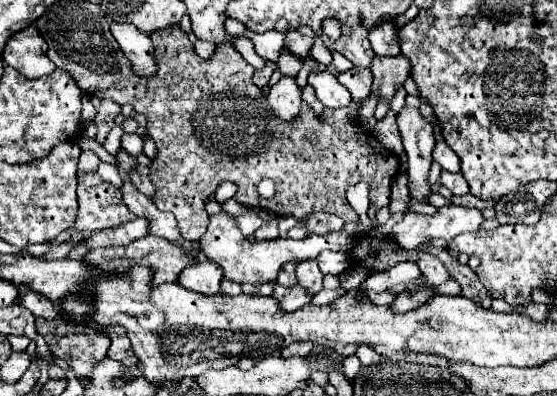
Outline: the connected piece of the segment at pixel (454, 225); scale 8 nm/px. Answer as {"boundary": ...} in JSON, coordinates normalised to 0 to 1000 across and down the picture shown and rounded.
{"boundary":[[[794,520],[779,545],[729,535],[725,556],[704,576],[704,601],[722,626],[747,626],[758,611],[797,601],[811,606],[829,586],[855,586],[869,561],[865,535],[855,525],[829,520]]]}

